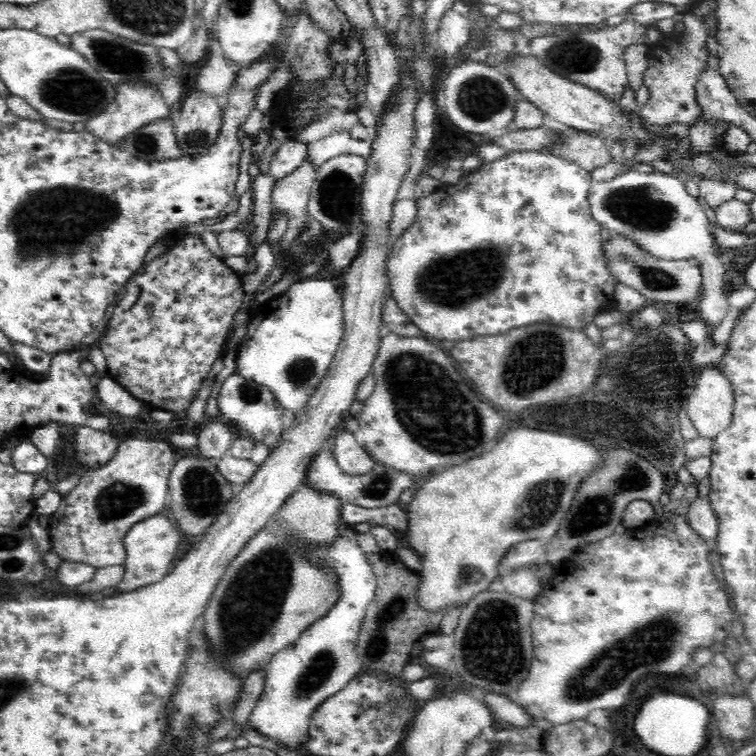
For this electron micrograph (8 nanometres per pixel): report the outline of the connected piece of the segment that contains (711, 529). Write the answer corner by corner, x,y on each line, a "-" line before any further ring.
696,497
689,504
686,519
690,527
703,538
703,540
717,540
720,529
718,529
718,515
710,505
710,499
707,497

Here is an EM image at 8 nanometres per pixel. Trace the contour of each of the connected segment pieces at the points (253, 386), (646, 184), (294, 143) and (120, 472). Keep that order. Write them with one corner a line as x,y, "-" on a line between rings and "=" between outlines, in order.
234,372
223,382
217,398
217,405
229,422
239,426
244,433
253,435
256,440
266,443
269,453
275,449
284,431
282,429
284,407
276,401
276,395
268,387
259,385
=
632,168
618,173
611,180
592,181
588,201
591,210
591,216
600,225
606,228
612,235
619,234
625,236
628,240
635,242
642,250
648,254
659,258
660,260
688,260
696,258
701,268
703,282
702,296
700,301
693,308
700,310
700,319
708,323
711,331
716,330
718,325
723,321
725,314
734,309
729,295
727,282
727,272
725,264
721,257
718,256
718,245
714,241
714,235
710,231
710,220
706,217
699,200
690,196
686,192
685,184
678,180
677,176
672,173
663,173
653,171
650,173
640,173
=
292,135
287,143
282,144
271,160
269,175
274,180
280,180
288,174
292,174
306,160
308,147
297,141
=
130,438
130,440
120,442
116,456
108,464
85,472
78,485
61,498
62,502
59,504
58,510
49,517
49,524
46,527
50,533
51,550
60,556
62,561
90,564
97,570
123,565
127,558
124,540
130,528
148,516
164,512
173,466
174,452
166,442
144,440
144,438

